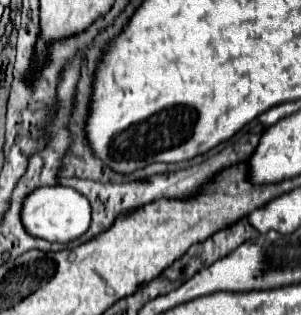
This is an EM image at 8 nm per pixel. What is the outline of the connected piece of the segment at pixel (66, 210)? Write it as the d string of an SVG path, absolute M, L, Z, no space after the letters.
M58 184L58 186L50 186L50 188L38 188L24 200L22 222L32 236L44 238L48 242L66 244L66 242L76 240L90 228L92 210L90 210L88 198L78 194L74 188Z

